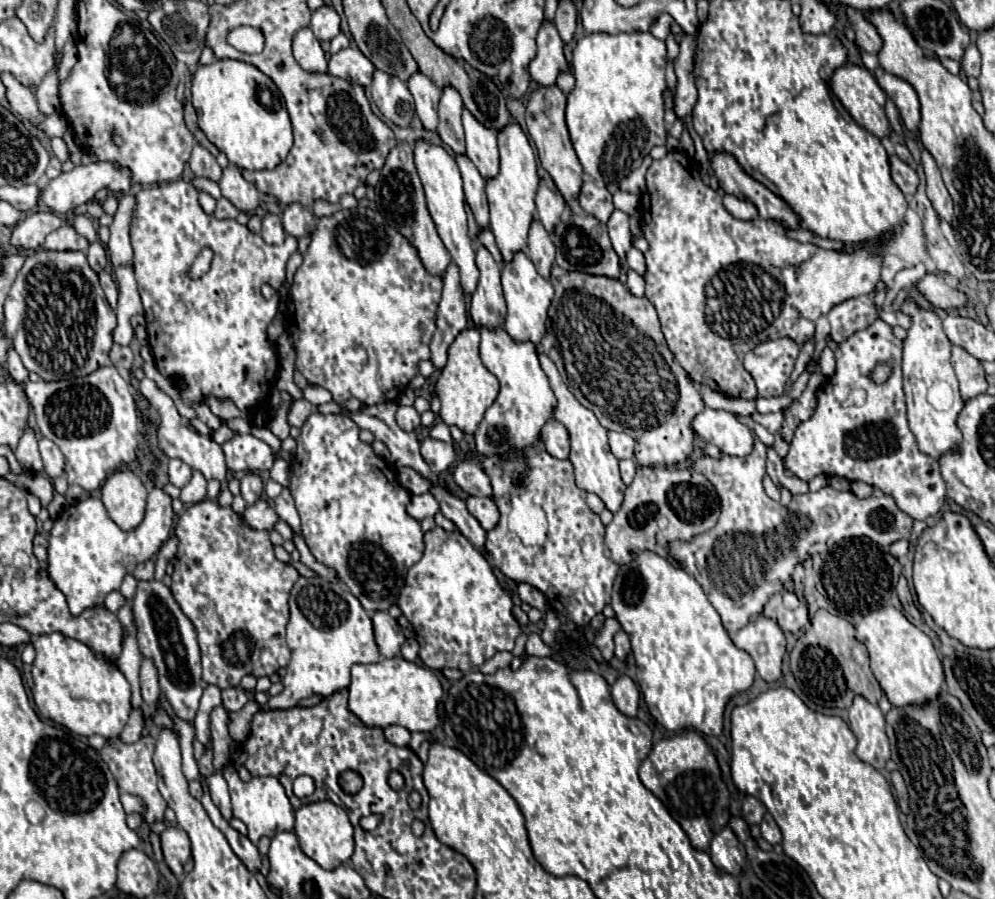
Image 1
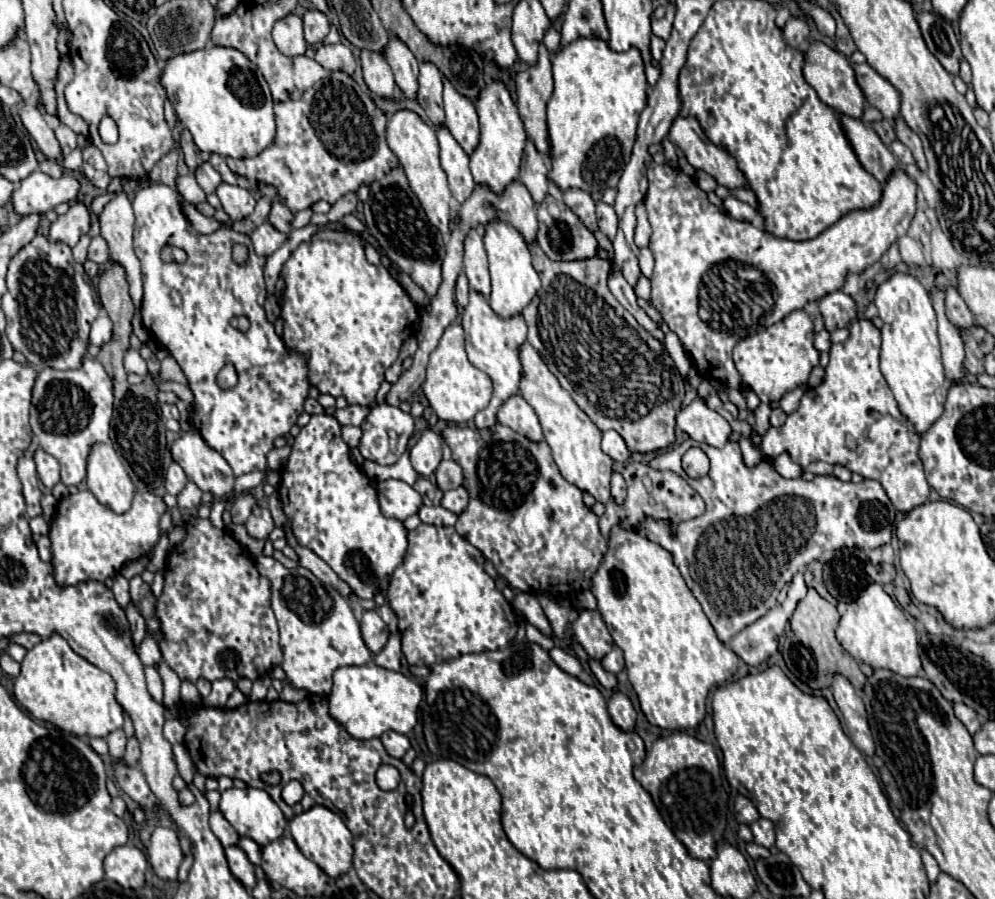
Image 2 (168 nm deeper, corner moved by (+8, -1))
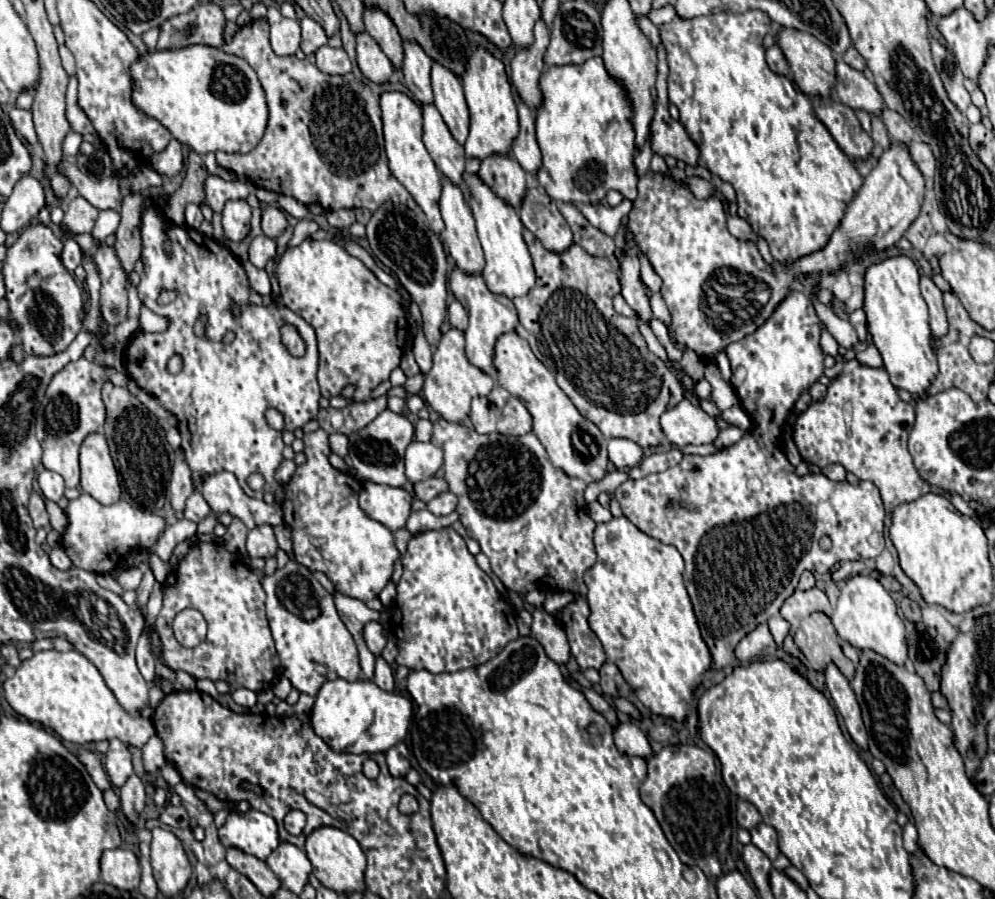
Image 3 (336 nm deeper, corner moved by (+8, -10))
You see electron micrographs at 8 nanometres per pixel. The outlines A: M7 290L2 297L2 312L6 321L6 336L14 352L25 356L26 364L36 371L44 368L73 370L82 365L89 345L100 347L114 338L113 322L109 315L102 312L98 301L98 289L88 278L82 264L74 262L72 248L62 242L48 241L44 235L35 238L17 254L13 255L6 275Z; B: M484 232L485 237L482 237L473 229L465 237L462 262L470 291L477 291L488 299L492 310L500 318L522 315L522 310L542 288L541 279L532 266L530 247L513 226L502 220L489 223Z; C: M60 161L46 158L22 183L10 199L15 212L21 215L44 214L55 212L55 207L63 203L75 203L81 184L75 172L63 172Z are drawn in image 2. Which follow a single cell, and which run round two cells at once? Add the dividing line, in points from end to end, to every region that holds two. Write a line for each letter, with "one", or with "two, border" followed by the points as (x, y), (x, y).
A: two, border (101, 311), (89, 326), (88, 341), (90, 343)
B: two, border (482, 237), (490, 279), (489, 299)
C: two, border (39, 169), (53, 177), (58, 177), (64, 173)

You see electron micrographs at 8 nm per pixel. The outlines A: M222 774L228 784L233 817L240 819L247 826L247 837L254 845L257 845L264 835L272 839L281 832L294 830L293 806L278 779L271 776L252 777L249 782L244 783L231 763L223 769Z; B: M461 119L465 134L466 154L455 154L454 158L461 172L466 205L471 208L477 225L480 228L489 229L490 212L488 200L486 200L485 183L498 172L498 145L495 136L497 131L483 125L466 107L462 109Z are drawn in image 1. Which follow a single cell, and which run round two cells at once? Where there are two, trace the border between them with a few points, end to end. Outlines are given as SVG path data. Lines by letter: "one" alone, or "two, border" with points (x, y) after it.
A: one
B: two, border (466, 153), (466, 156), (485, 180)

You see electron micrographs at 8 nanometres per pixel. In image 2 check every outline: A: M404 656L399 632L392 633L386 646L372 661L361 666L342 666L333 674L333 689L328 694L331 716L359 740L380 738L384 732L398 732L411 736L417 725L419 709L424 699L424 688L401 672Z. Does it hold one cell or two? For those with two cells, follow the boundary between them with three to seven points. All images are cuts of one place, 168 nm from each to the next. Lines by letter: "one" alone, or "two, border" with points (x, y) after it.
A: two, border (371, 662), (381, 665), (386, 669), (400, 671)

